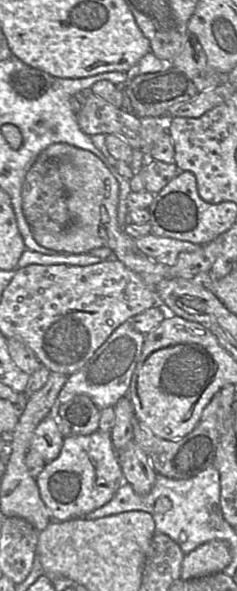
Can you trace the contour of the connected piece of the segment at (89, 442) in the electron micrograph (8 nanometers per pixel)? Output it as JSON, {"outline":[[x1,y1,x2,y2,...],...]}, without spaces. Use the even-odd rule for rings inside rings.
{"outline":[[97,430,89,435,65,437,59,456,44,466,36,483,52,520,63,522,85,517,102,507,125,483,111,434]]}

